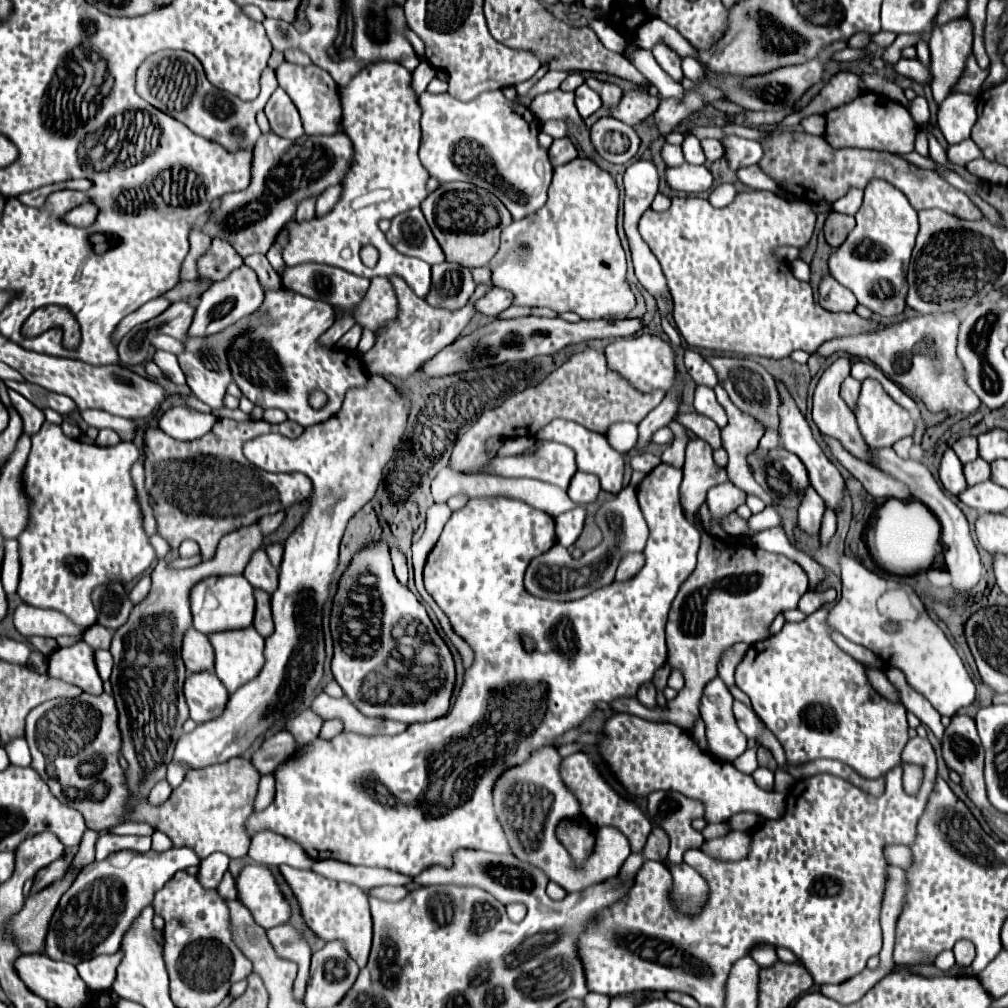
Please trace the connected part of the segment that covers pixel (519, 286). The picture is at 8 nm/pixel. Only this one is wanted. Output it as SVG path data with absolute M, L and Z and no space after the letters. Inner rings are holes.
M574 158L572 162L554 168L554 178L552 178L550 190L548 190L548 202L534 216L522 218L518 222L512 222L510 226L506 226L502 230L500 250L494 256L494 260L490 260L492 284L498 286L498 288L510 290L514 294L514 304L516 306L546 306L546 308L552 308L558 314L562 314L562 312L576 312L584 320L598 320L598 318L604 318L604 316L626 314L628 310L634 308L636 300L634 300L634 294L632 294L632 290L630 290L630 286L626 282L626 254L624 254L620 238L616 234L616 214L618 214L618 188L616 188L616 182L614 182L614 178L606 170L598 168L596 162L592 162L588 158Z

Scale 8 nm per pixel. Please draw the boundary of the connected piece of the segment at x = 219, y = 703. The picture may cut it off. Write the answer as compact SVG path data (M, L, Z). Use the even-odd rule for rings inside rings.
M202 672L186 678L184 696L190 708L190 718L196 724L204 724L220 716L228 704L228 690L218 682L216 674Z

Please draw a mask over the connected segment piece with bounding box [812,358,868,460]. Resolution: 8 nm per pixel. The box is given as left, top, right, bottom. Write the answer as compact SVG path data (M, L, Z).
M838 358L832 366L826 368L826 372L822 374L818 386L816 386L816 392L814 392L814 408L812 408L812 418L816 422L816 426L820 428L822 434L826 436L834 436L838 438L842 444L846 444L846 450L852 450L852 454L858 458L864 458L866 460L866 454L868 454L868 446L866 442L862 440L860 436L860 430L856 426L856 416L850 412L850 408L846 406L846 402L840 398L838 390L840 390L840 384L842 380L850 374L850 362L846 358Z

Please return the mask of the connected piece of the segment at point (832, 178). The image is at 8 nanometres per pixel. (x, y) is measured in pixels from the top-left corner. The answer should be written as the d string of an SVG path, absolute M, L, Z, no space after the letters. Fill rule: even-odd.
M774 132L772 138L762 142L766 154L760 162L762 170L772 178L788 184L788 190L794 198L804 202L828 200L836 202L850 188L866 188L870 178L886 178L892 186L902 190L914 210L924 208L940 208L964 220L982 220L984 214L980 208L960 190L950 186L944 178L940 178L934 170L922 170L896 154L876 152L876 150L860 150L860 148L832 148L822 136L812 136L804 132Z

